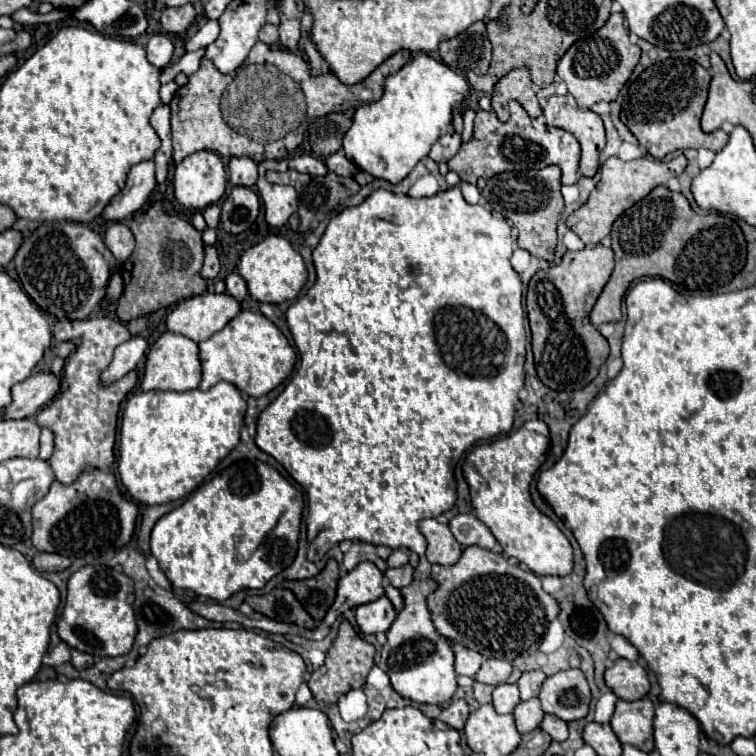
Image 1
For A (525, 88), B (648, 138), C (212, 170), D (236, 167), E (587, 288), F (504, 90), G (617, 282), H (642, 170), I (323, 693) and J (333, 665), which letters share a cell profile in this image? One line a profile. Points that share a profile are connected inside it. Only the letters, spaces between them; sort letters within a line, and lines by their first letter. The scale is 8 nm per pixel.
A F
B
C
D
E
G
H
I J

